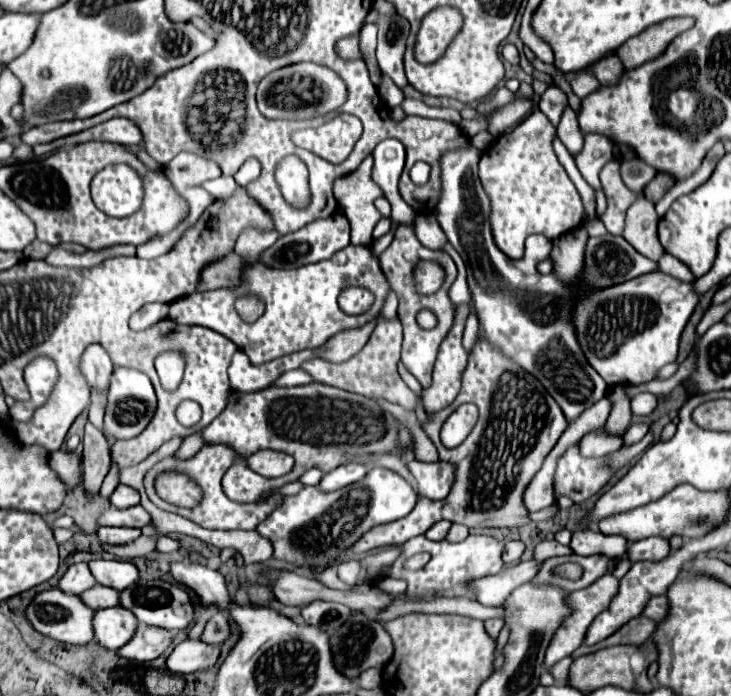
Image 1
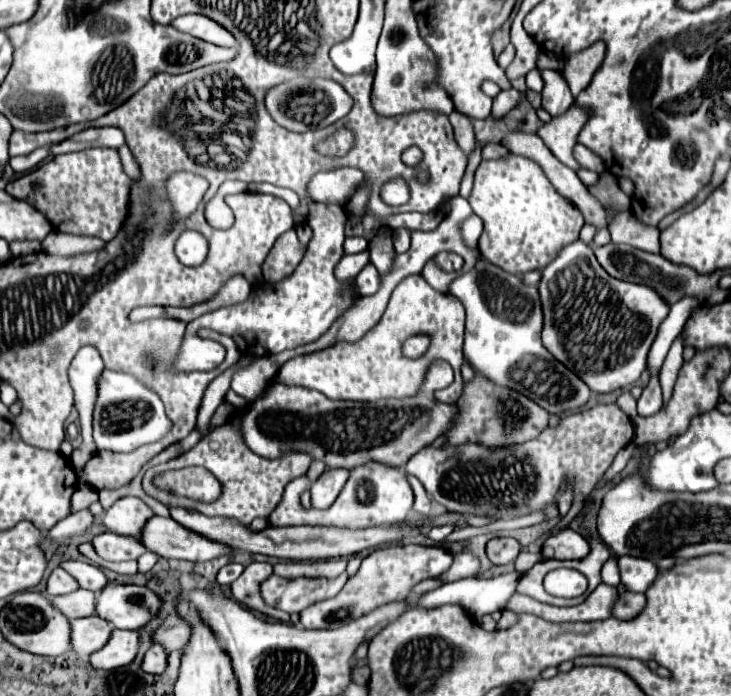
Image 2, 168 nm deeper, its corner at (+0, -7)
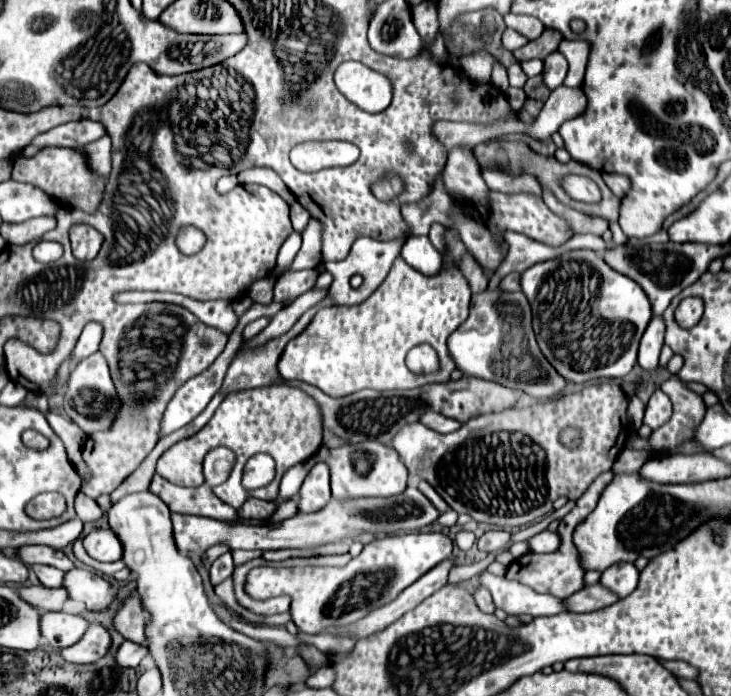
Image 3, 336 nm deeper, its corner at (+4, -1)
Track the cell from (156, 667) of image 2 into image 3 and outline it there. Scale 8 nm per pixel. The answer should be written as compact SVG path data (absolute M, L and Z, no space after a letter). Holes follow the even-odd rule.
M125 641L119 647L115 659L123 667L139 667L139 663L141 663L141 659L145 655L149 655L149 649L145 645L139 645L139 643L133 643L133 641Z

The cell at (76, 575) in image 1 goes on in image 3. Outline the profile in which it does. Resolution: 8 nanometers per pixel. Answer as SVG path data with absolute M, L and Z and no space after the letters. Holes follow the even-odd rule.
M33 565L33 571L39 577L41 585L45 585L45 587L63 587L63 577L65 577L63 571L59 571L55 567L49 567L49 565Z

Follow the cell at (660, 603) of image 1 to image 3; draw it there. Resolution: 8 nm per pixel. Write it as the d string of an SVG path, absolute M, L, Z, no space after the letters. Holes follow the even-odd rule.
M587 585L581 591L577 591L573 597L565 599L567 609L569 611L575 611L575 613L599 611L603 607L613 605L615 601L619 601L619 597L613 595L613 591L605 589L603 585Z

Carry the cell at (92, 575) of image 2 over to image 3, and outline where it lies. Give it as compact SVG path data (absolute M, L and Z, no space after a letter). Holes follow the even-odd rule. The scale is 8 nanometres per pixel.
M25 545L19 549L19 555L25 563L45 563L45 565L51 565L51 567L57 567L61 571L69 571L69 569L75 569L75 563L71 559L65 557L63 551L57 551L57 549L51 549L47 545Z

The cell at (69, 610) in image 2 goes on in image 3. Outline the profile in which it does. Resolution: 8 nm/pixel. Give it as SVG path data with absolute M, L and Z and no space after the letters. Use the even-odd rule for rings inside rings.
M31 585L31 587L21 587L19 595L35 605L41 613L49 613L49 611L61 611L65 601L69 599L69 595L65 593L65 589L49 589L43 585Z

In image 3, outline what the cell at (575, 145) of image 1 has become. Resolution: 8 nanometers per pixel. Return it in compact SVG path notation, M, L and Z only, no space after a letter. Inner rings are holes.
M559 51L551 53L551 55L545 59L545 69L543 69L545 87L547 87L549 91L561 87L565 75L567 75L567 61L565 61L565 57L563 57Z

